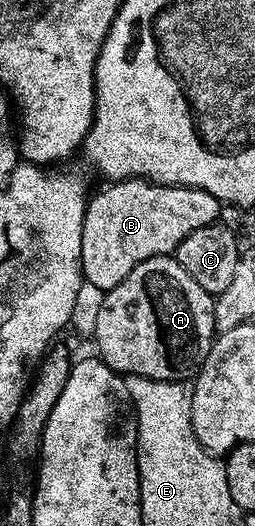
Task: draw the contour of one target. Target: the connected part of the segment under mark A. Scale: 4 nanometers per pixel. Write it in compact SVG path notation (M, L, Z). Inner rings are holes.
M174 255L158 256L157 258L149 258L145 262L141 262L135 267L129 275L110 292L104 295L101 302L101 311L97 313L97 330L93 337L94 343L99 343L98 355L104 364L109 365L113 371L128 376L144 376L150 380L181 380L184 382L194 381L198 376L201 366L205 362L205 358L211 349L211 342L215 339L217 333L215 331L215 301L211 295L205 290L201 290L201 286L197 286L197 282L193 282L193 278L189 278L189 274L185 274L185 270L181 270L181 266L176 262Z

